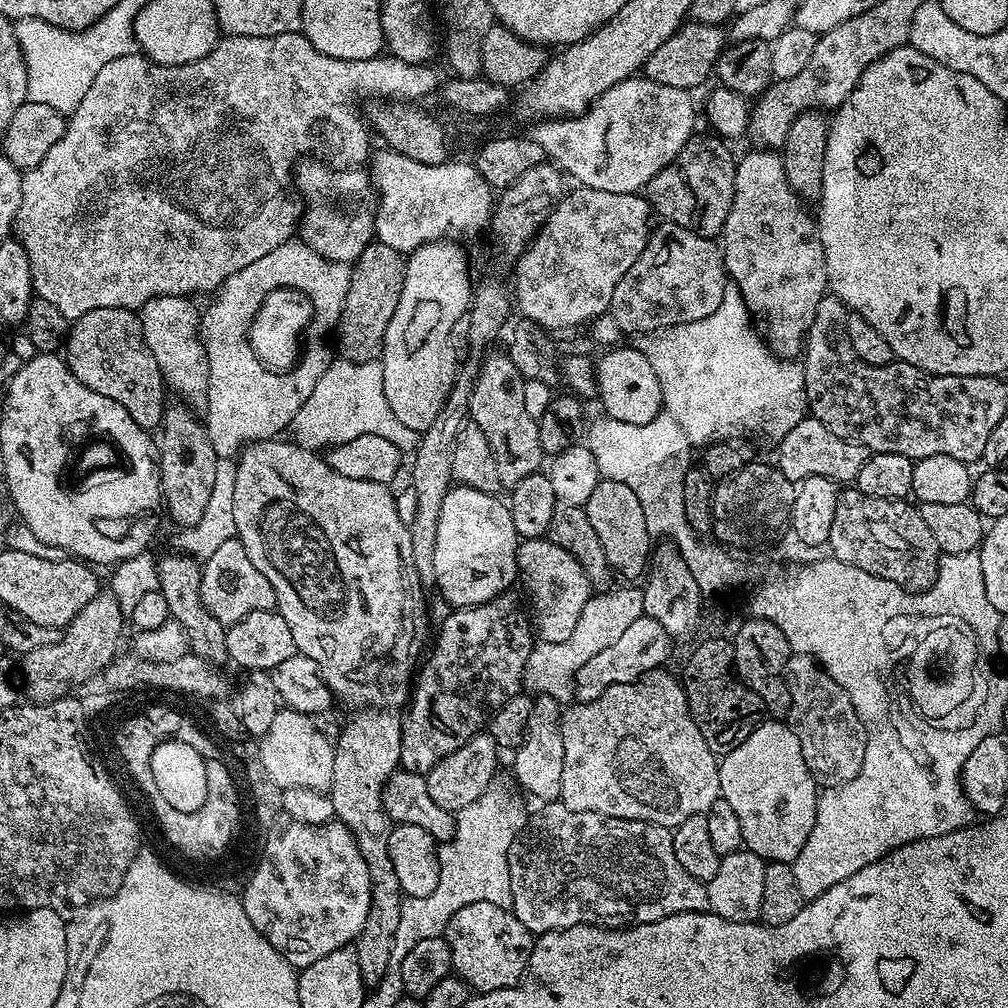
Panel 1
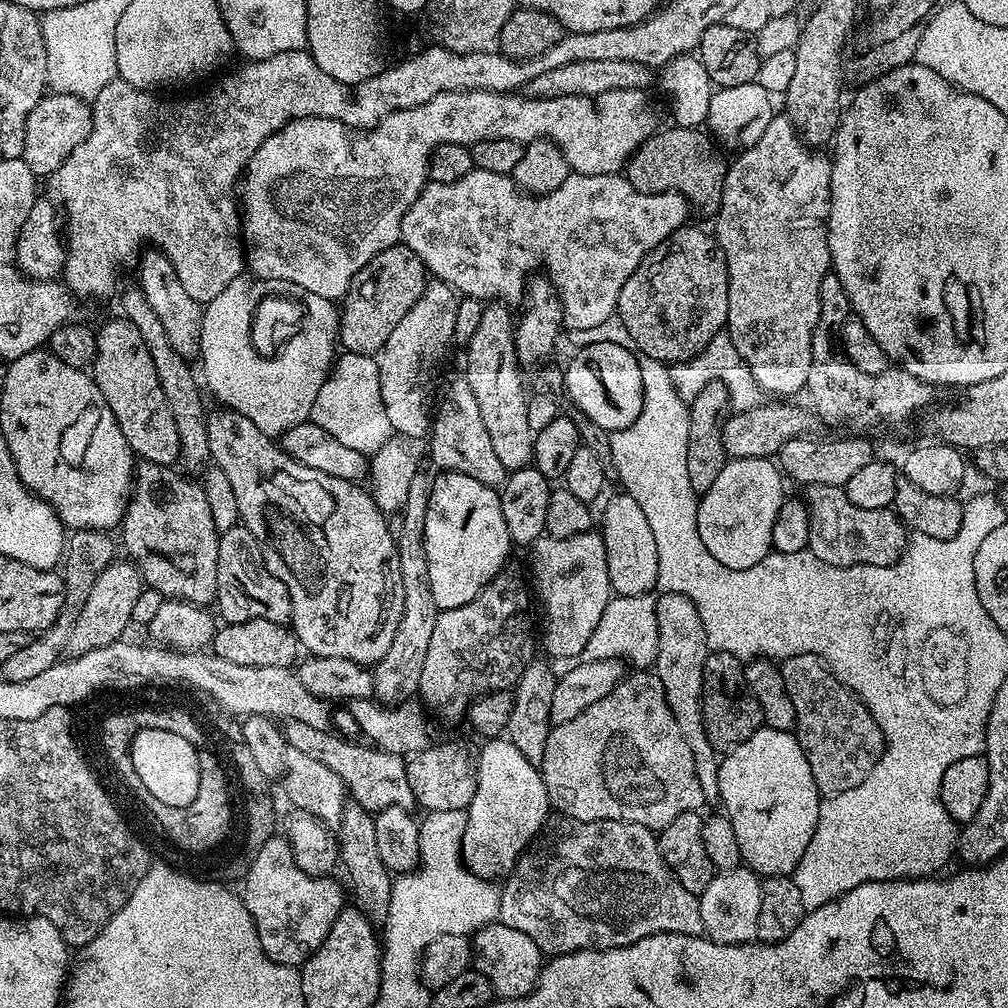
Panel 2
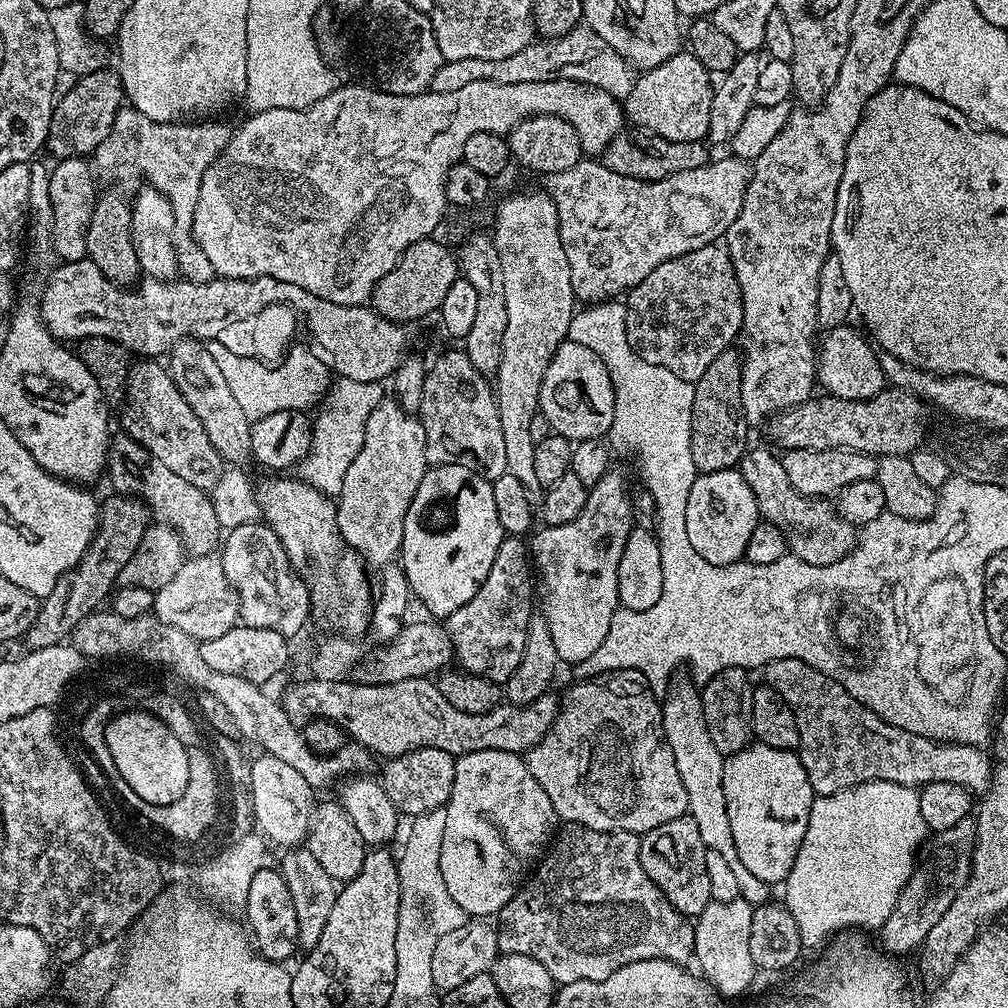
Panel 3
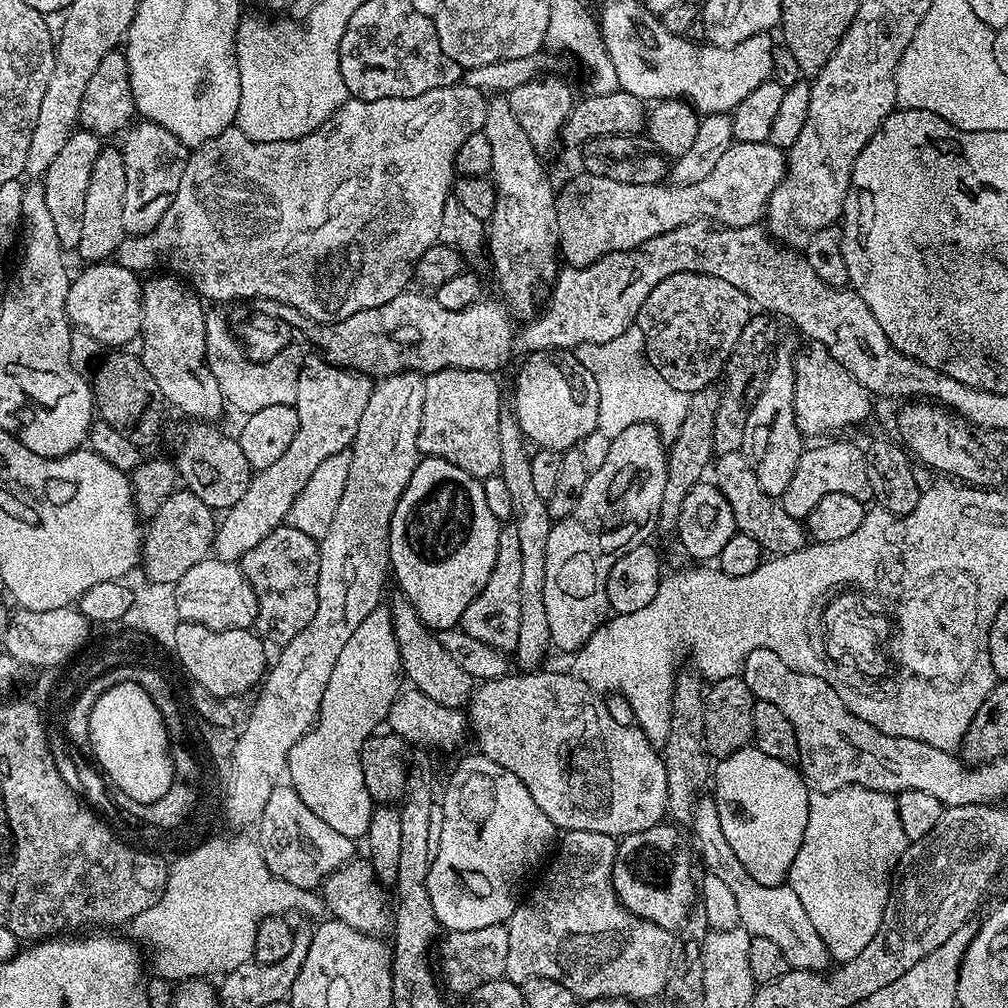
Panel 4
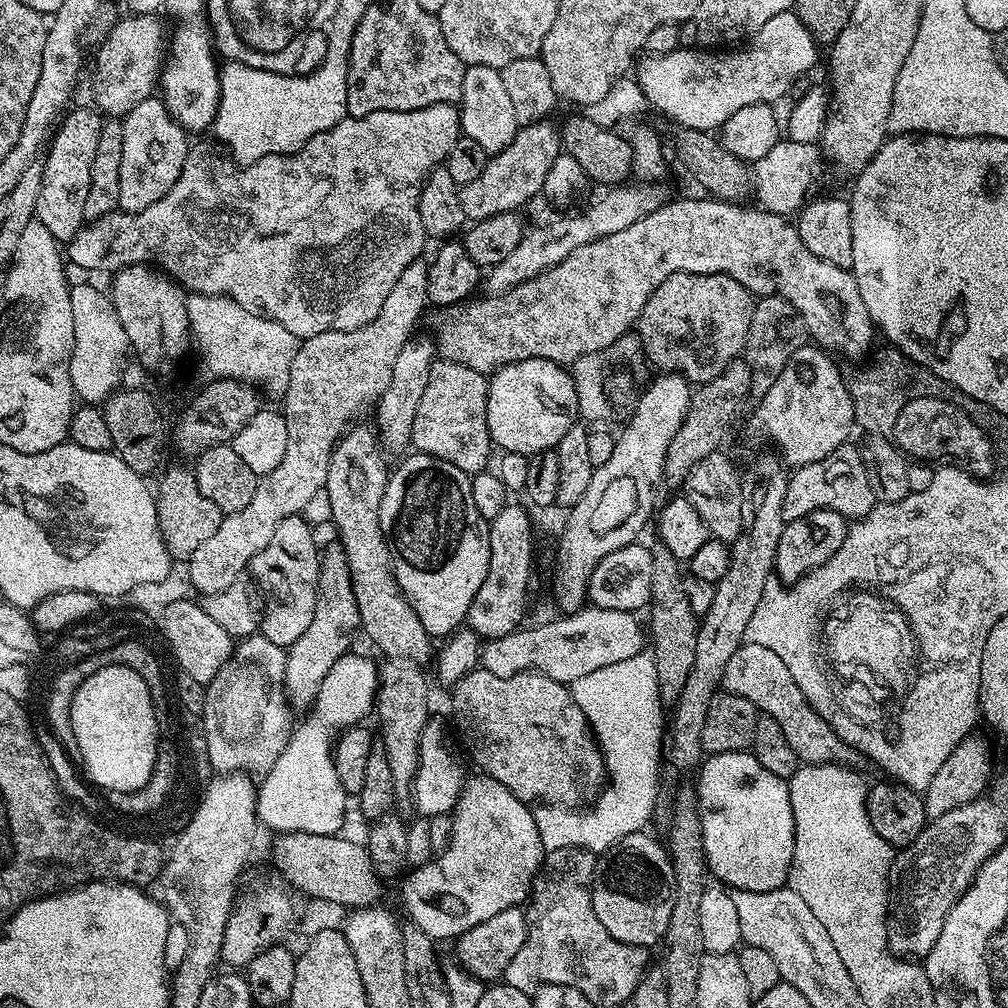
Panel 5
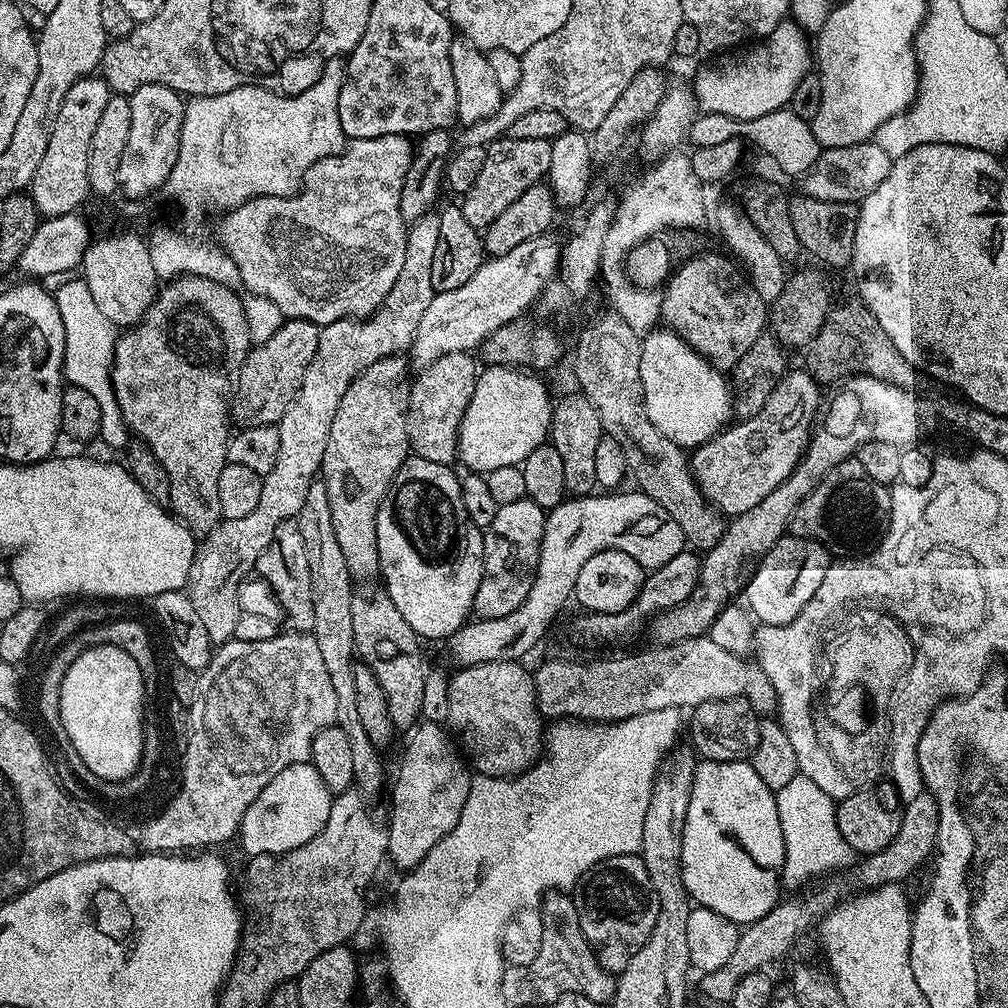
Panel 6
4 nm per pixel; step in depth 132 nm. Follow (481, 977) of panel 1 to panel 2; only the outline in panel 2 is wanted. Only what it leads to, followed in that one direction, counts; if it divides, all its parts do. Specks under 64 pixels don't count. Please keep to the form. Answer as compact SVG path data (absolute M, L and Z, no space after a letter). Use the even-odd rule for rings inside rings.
M493 922L476 929L470 943L475 971L487 978L497 997L515 998L531 992L542 967L542 953L534 938L522 934L522 930L514 926Z

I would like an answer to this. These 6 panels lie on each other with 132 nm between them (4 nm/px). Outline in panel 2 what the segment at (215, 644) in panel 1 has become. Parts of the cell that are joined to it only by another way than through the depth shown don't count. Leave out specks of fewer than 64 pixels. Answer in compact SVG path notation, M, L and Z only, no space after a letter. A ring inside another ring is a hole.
M149 460L137 463L134 468L134 491L130 497L130 507L122 521L124 528L124 548L129 552L131 563L135 564L140 570L140 577L144 579L145 585L154 590L158 590L165 598L170 600L185 600L191 604L208 606L216 599L218 590L218 542L220 541L220 532L217 531L214 524L214 518L211 517L210 502L207 501L207 494L199 483L195 484L192 480L187 480L183 476L183 471L175 472L175 467L167 464L155 464Z

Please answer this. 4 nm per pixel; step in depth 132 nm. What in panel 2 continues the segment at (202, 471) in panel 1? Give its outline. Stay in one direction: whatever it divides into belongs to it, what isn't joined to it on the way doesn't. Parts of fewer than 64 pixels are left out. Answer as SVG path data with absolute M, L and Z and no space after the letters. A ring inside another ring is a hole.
M132 286L119 293L120 308L123 319L128 320L134 326L138 326L138 332L142 334L142 340L146 342L146 350L150 350L150 358L154 358L154 370L158 370L158 382L162 382L162 394L166 394L166 402L170 402L170 414L174 414L174 426L178 426L178 438L180 439L179 463L185 469L200 468L210 460L210 442L208 441L208 412L204 408L204 400L200 397L202 384L192 373L192 368L185 357L180 356L174 346L170 346L170 338L166 338L166 328L162 326L162 320L154 310L150 310L150 302L146 302L144 292L138 286Z

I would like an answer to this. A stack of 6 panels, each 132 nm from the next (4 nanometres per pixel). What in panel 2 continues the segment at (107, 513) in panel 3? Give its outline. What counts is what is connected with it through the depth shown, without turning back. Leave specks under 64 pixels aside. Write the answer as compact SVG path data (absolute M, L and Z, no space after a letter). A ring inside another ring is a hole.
M81 528L73 531L66 540L66 551L62 557L62 575L64 577L64 609L60 611L60 617L56 619L45 631L39 633L38 638L33 639L22 650L10 654L10 658L2 661L3 679L12 682L26 682L29 678L35 678L38 674L50 670L50 666L58 663L62 649L65 647L70 630L78 618L78 610L82 602L86 602L86 594L90 594L90 586L94 586L94 578L106 570L108 564L113 563L117 555L116 548L107 531L94 528Z

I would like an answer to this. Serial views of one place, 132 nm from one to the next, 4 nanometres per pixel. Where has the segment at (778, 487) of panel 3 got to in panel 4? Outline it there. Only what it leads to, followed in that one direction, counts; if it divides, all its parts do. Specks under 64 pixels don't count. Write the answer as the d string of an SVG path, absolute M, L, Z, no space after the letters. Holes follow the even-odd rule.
M743 451L719 453L714 460L714 472L715 468L714 483L729 500L739 531L758 538L758 542L768 554L785 556L806 547L805 525L790 514L786 514L777 497L764 493L752 468L752 461Z

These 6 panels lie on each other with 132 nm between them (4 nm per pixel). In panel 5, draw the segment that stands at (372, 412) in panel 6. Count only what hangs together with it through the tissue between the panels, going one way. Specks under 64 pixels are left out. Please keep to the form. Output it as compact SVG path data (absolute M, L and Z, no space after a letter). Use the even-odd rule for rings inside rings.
M359 424L349 427L332 451L324 483L332 511L330 524L336 527L340 549L346 554L362 632L388 655L389 661L424 666L428 659L433 659L434 640L422 622L418 622L414 606L410 606L406 594L402 594L398 586L392 569L392 549L380 525L380 503L388 485L390 468L384 465L385 453L377 433L369 425L368 429Z

